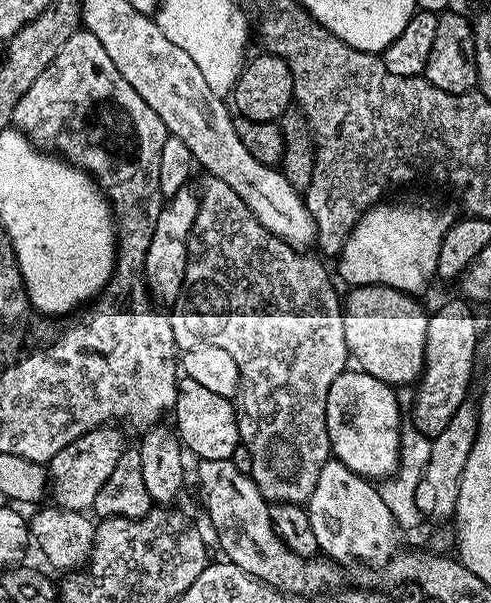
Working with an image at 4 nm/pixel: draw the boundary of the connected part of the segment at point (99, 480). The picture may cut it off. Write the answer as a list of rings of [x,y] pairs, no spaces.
[[[116,426],[96,427],[83,433],[83,437],[59,449],[59,453],[49,460],[47,475],[51,480],[51,499],[53,495],[52,502],[56,506],[78,513],[88,512],[92,508],[95,497],[99,497],[99,489],[103,489],[107,477],[111,477],[115,465],[119,465],[119,457],[127,449],[124,437],[113,427]]]

